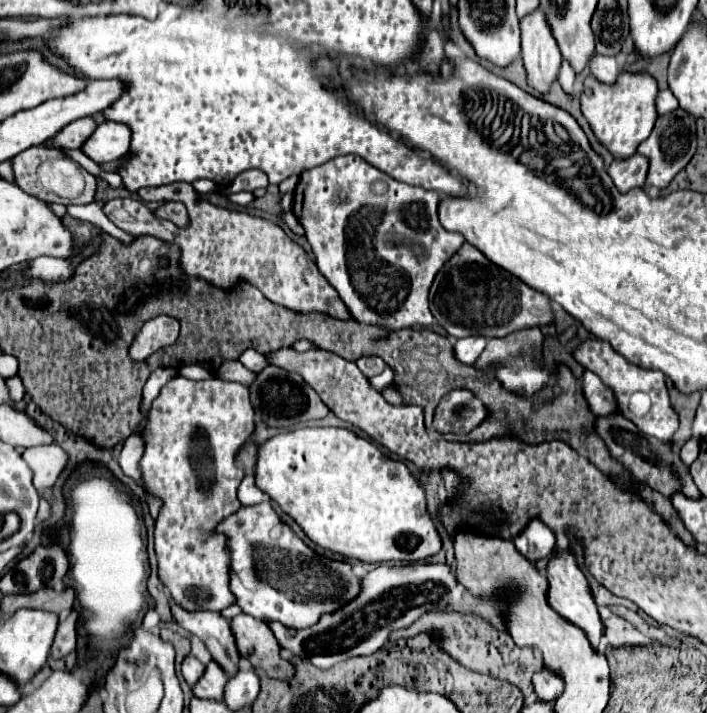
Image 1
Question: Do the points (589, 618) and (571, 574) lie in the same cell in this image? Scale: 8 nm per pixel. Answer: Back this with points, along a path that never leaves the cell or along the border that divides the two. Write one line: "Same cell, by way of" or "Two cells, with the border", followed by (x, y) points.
Same cell, by way of (580, 608)

